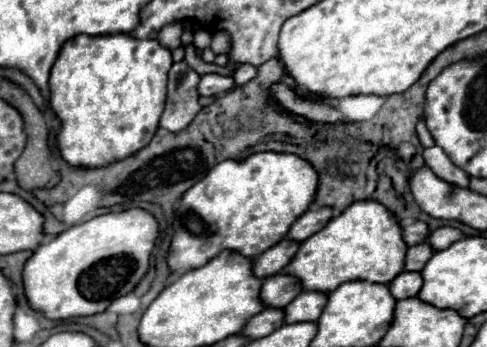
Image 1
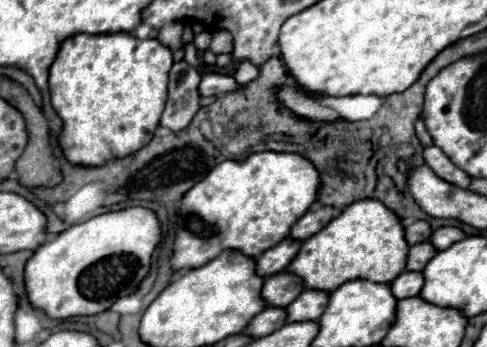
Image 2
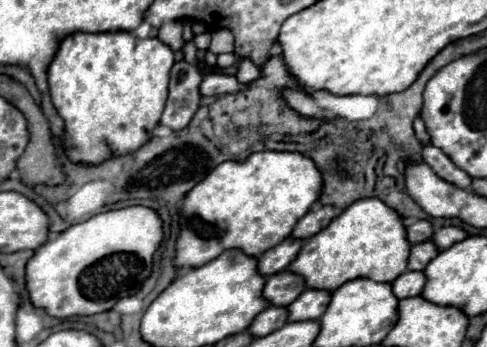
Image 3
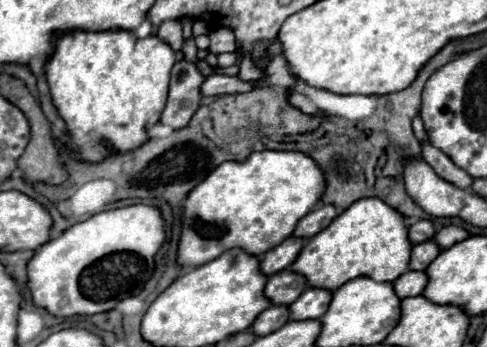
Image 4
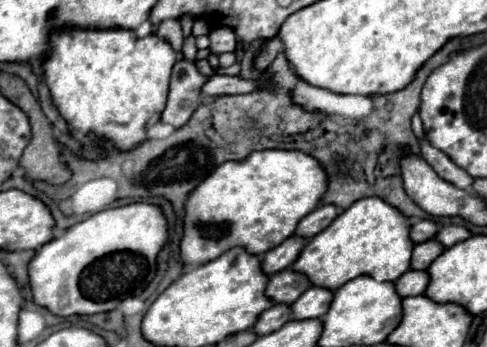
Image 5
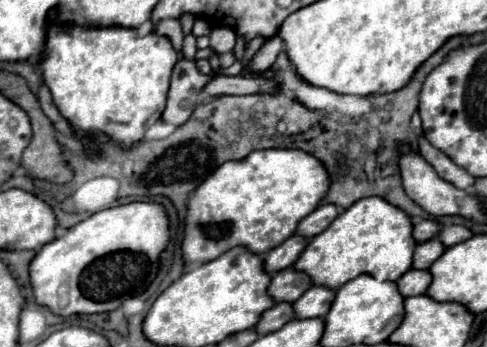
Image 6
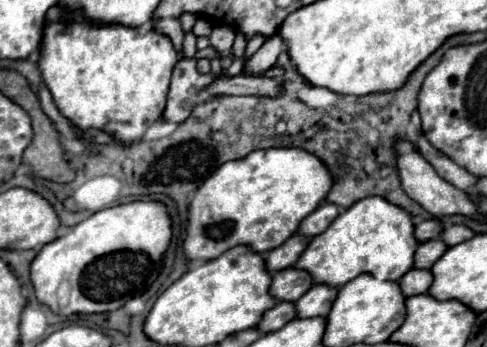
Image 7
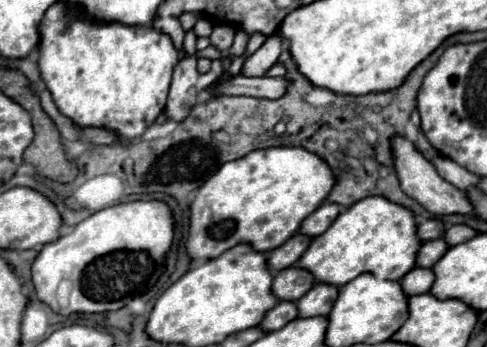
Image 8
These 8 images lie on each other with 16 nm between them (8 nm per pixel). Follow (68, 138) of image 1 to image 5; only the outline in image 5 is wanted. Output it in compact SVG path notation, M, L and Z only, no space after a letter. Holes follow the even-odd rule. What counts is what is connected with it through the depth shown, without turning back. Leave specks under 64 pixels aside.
M60 28L50 32L48 52L42 60L44 82L50 88L54 106L68 120L68 126L74 134L74 140L82 144L84 156L98 156L98 136L106 136L116 142L118 148L134 148L146 138L146 128L160 120L160 114L166 106L168 82L172 66L176 64L176 52L170 42L158 34L148 34L146 38L136 36L134 30L126 28L106 28L106 30L88 30L88 28Z

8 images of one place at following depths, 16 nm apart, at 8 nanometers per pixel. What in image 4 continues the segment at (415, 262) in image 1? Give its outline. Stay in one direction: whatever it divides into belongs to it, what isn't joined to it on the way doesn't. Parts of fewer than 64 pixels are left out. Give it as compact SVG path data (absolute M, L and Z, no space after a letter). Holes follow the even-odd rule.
M428 240L428 242L422 242L422 244L416 244L412 248L412 258L410 258L410 270L426 270L428 264L442 252L442 248L434 242L434 240Z

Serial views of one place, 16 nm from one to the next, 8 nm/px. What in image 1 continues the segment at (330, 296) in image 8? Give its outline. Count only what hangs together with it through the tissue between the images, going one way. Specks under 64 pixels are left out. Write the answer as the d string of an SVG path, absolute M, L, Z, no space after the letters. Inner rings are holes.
M304 290L292 304L288 304L286 310L286 322L316 322L328 302L328 294L324 292L314 292L314 290Z

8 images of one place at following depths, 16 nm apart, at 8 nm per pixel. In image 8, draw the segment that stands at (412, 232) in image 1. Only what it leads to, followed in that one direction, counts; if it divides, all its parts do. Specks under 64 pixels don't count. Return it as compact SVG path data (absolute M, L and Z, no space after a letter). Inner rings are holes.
M432 218L432 220L426 220L426 222L418 224L418 236L420 236L422 242L440 238L442 234L444 234L444 222L440 218Z

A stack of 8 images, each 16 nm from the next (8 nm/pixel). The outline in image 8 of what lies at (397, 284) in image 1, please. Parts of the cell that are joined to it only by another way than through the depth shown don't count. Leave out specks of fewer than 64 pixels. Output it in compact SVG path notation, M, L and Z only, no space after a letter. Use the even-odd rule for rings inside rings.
M412 268L400 282L408 296L416 296L416 294L430 292L434 278L436 278L434 270L430 270L430 268Z

